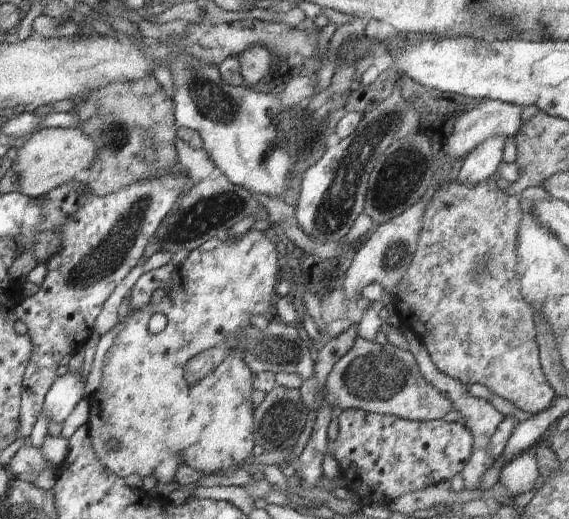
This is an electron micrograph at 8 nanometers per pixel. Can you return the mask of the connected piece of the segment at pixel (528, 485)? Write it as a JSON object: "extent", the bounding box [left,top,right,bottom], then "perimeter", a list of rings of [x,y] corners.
{"extent":[501,448,539,496],"perimeter":[[[533,448],[514,457],[501,470],[502,486],[515,496],[524,494],[534,488],[538,480],[539,470]]]}

